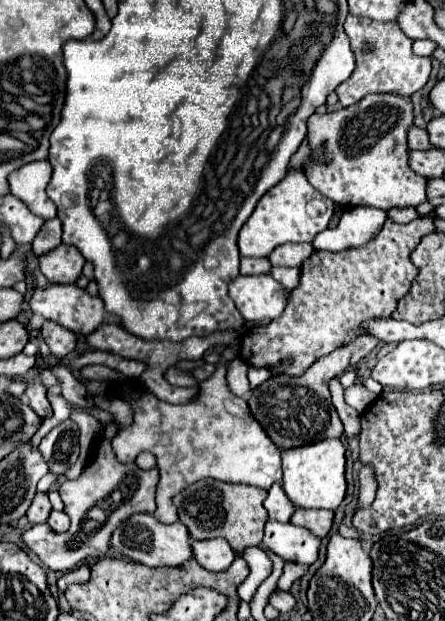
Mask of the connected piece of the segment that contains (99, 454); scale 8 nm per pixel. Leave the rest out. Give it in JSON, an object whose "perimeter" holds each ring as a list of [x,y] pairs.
{"perimeter":[[[101,439],[83,473],[75,481],[63,481],[59,487],[65,513],[71,517],[71,529],[67,533],[55,533],[47,523],[33,525],[23,533],[23,541],[53,571],[71,571],[81,561],[103,557],[111,547],[113,531],[125,523],[125,519],[135,513],[155,511],[157,479],[157,469],[141,471],[135,463],[119,463],[111,449],[111,441]]]}

